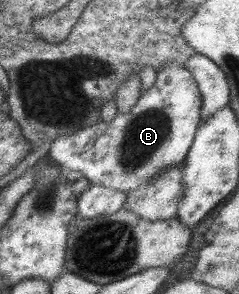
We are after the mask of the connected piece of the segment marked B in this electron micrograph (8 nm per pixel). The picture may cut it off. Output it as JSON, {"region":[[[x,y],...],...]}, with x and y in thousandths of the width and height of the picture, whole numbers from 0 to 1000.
{"region":[[[724,211],[690,218],[690,224],[665,228],[665,245],[653,248],[653,269],[619,306],[607,306],[598,320],[582,316],[582,337],[569,354],[527,381],[523,388],[485,384],[485,395],[464,412],[406,412],[397,425],[368,425],[347,439],[322,439],[305,456],[255,456],[213,483],[213,497],[201,507],[201,534],[218,548],[234,548],[264,582],[314,582],[339,585],[356,609],[368,609],[385,626],[427,629],[502,653],[523,656],[536,643],[569,639],[582,626],[628,612],[644,595],[678,585],[690,571],[720,565],[724,558],[757,558],[770,548],[770,534],[782,527],[787,507],[808,483],[816,442],[837,422],[837,364],[841,364],[841,327],[833,316],[828,289],[820,276],[803,269],[799,255],[770,235],[766,224],[741,224]]]}

